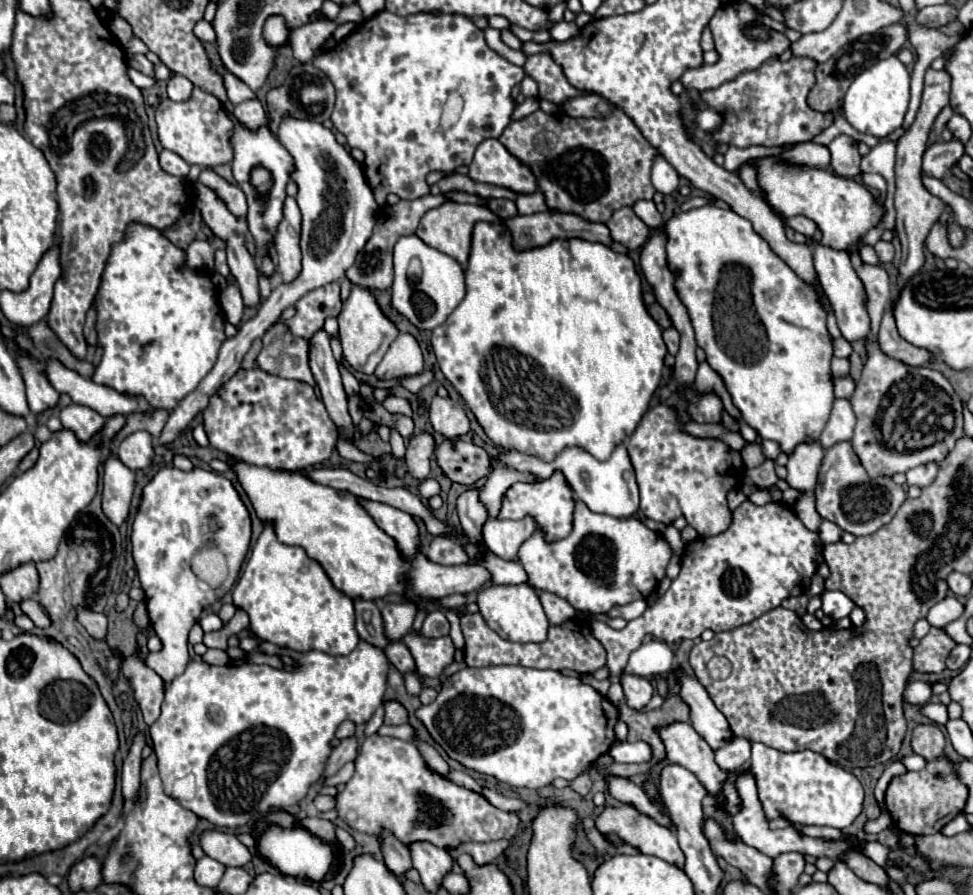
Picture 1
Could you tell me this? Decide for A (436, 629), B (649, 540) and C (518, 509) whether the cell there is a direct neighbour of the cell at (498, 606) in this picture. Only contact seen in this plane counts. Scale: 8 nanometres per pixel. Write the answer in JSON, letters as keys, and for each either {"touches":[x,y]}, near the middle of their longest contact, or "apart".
{"A":"apart","B":{"touches":[532,586]},"C":"apart"}

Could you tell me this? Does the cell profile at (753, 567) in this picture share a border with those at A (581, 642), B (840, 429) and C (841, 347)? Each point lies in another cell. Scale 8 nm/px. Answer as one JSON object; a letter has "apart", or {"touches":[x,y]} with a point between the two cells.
{"A":{"touches":[600,643]},"B":"apart","C":"apart"}

